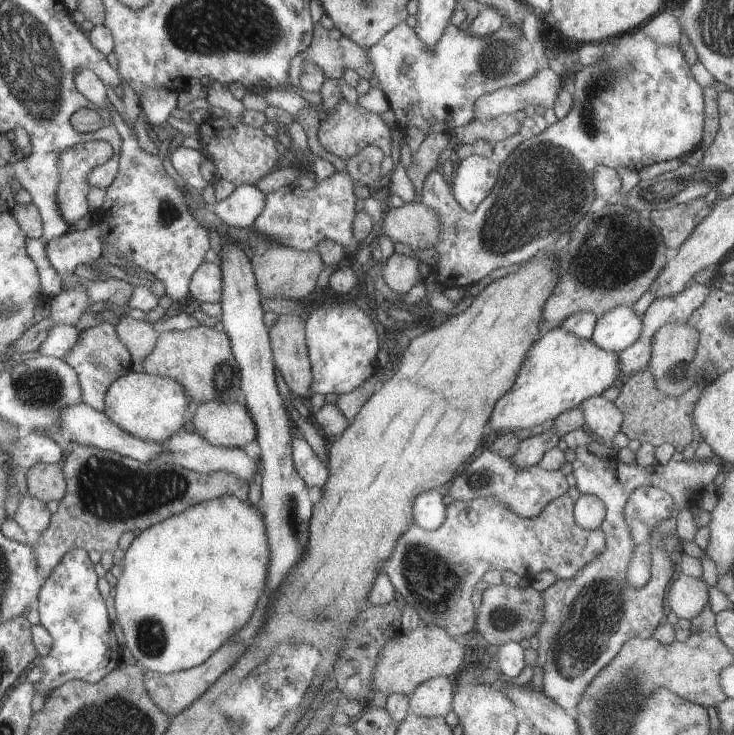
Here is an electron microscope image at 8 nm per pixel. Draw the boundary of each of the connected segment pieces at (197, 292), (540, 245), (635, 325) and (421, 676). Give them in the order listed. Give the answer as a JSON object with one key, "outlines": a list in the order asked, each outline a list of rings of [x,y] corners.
{"outlines":[[[[206,263],[201,265],[190,281],[190,296],[196,298],[198,302],[216,304],[221,301],[222,281],[222,269],[219,264]]],[[[630,32],[616,40],[613,50],[605,54],[602,61],[589,67],[579,66],[573,71],[574,94],[570,112],[542,133],[524,139],[503,160],[497,184],[474,212],[467,212],[450,192],[447,170],[427,174],[420,194],[422,203],[430,205],[443,222],[441,240],[434,246],[439,256],[434,272],[445,288],[471,287],[496,268],[522,265],[547,252],[557,238],[576,228],[592,204],[600,203],[593,182],[597,167],[604,165],[615,169],[624,166],[640,171],[653,162],[682,158],[700,148],[704,130],[704,94],[680,48],[659,45],[639,32]]],[[[620,305],[616,309],[612,309],[602,317],[598,317],[596,328],[593,332],[591,341],[602,347],[604,350],[620,355],[623,350],[632,346],[641,336],[641,326],[643,323],[642,316],[637,316],[632,307]]],[[[426,625],[418,627],[415,631],[409,633],[402,632],[397,637],[389,640],[380,651],[379,662],[375,664],[373,670],[373,679],[370,688],[371,693],[380,690],[388,698],[392,693],[412,696],[418,686],[424,684],[434,677],[453,677],[455,672],[461,669],[462,663],[467,663],[471,657],[470,652],[463,647],[461,639],[455,639],[448,630],[436,625]]]]}

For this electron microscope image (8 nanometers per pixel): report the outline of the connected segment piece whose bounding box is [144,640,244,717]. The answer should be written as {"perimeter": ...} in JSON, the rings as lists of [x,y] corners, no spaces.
{"perimeter":[[[229,640],[201,665],[168,674],[146,670],[144,675],[149,694],[158,707],[171,717],[175,717],[180,711],[188,708],[196,699],[199,699],[222,676],[222,673],[226,672],[236,662],[242,652],[244,652],[244,644]]]}

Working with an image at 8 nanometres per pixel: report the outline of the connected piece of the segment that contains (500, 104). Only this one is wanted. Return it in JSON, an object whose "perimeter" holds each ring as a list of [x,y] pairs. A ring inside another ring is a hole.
{"perimeter":[[[549,66],[538,70],[526,82],[485,94],[475,105],[477,119],[491,119],[500,115],[521,116],[526,104],[553,108],[558,93],[563,89],[563,79]]]}

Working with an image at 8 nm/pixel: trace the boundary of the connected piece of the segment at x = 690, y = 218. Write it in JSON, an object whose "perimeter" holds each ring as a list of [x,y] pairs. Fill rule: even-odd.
{"perimeter":[[[705,197],[676,205],[664,211],[651,211],[647,214],[650,223],[662,232],[666,246],[670,250],[678,248],[694,230],[710,214],[712,206],[708,206]]]}

